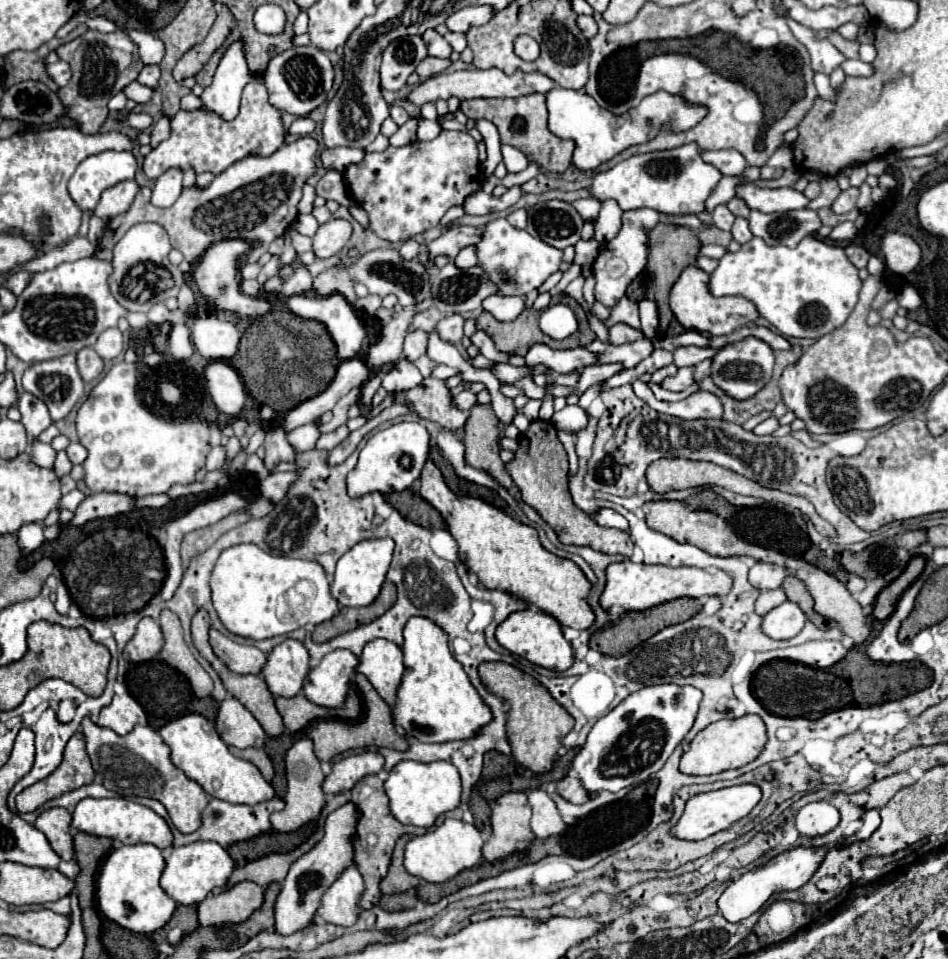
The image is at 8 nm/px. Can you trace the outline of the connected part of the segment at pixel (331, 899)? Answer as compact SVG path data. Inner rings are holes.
M350 866L342 872L342 876L330 886L330 890L322 896L322 906L318 908L318 916L336 926L352 926L360 914L360 898L364 890L362 874L356 866Z

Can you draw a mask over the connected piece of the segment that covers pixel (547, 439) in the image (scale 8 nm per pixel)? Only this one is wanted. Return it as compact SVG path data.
M534 420L530 428L518 436L518 444L520 448L514 454L514 460L506 464L506 470L520 488L522 500L540 512L540 516L556 530L564 544L590 546L604 554L632 556L634 544L626 532L618 528L600 528L574 504L568 490L568 456L550 420Z

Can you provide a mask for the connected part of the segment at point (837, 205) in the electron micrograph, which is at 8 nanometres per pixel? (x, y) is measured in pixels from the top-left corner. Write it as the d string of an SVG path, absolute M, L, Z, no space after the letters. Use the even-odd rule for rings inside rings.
M848 188L848 190L844 190L838 198L836 198L836 202L832 204L832 210L836 212L836 214L846 214L846 212L850 212L852 208L856 208L856 200L858 200L858 188Z

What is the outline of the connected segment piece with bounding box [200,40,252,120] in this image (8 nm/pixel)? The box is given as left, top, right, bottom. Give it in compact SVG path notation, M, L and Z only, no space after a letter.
M236 40L226 48L216 68L212 84L204 88L200 98L208 110L222 114L222 118L226 120L232 120L238 114L242 90L250 80L252 80L252 74L248 70L244 44Z

